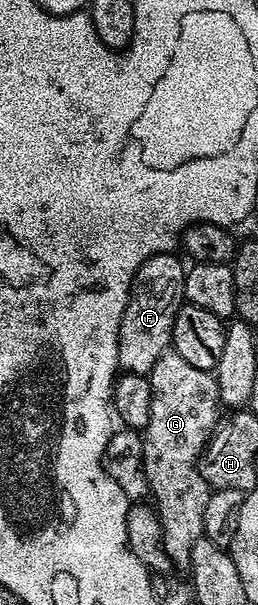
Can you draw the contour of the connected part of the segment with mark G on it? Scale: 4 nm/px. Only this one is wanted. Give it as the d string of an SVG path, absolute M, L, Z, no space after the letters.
M173 349L153 365L151 374L151 412L143 435L143 472L150 498L158 512L163 531L163 549L172 568L191 566L193 545L204 538L205 507L212 488L201 477L199 461L220 422L221 404L218 381L210 371L196 369Z

